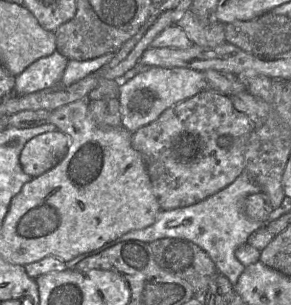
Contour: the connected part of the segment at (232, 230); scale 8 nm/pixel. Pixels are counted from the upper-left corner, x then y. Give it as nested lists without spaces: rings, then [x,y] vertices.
[[[244,171],[227,187],[206,199],[181,208],[160,211],[156,221],[143,229],[132,230],[113,241],[90,252],[82,253],[72,260],[65,262],[67,269],[74,269],[85,258],[97,255],[102,251],[128,240],[139,240],[151,243],[162,238],[176,238],[191,241],[203,249],[215,263],[219,273],[227,277],[235,286],[245,269],[245,266],[236,258],[235,251],[247,243],[249,236],[263,225],[249,219],[244,212],[244,201],[247,196],[261,192],[261,188]]]

